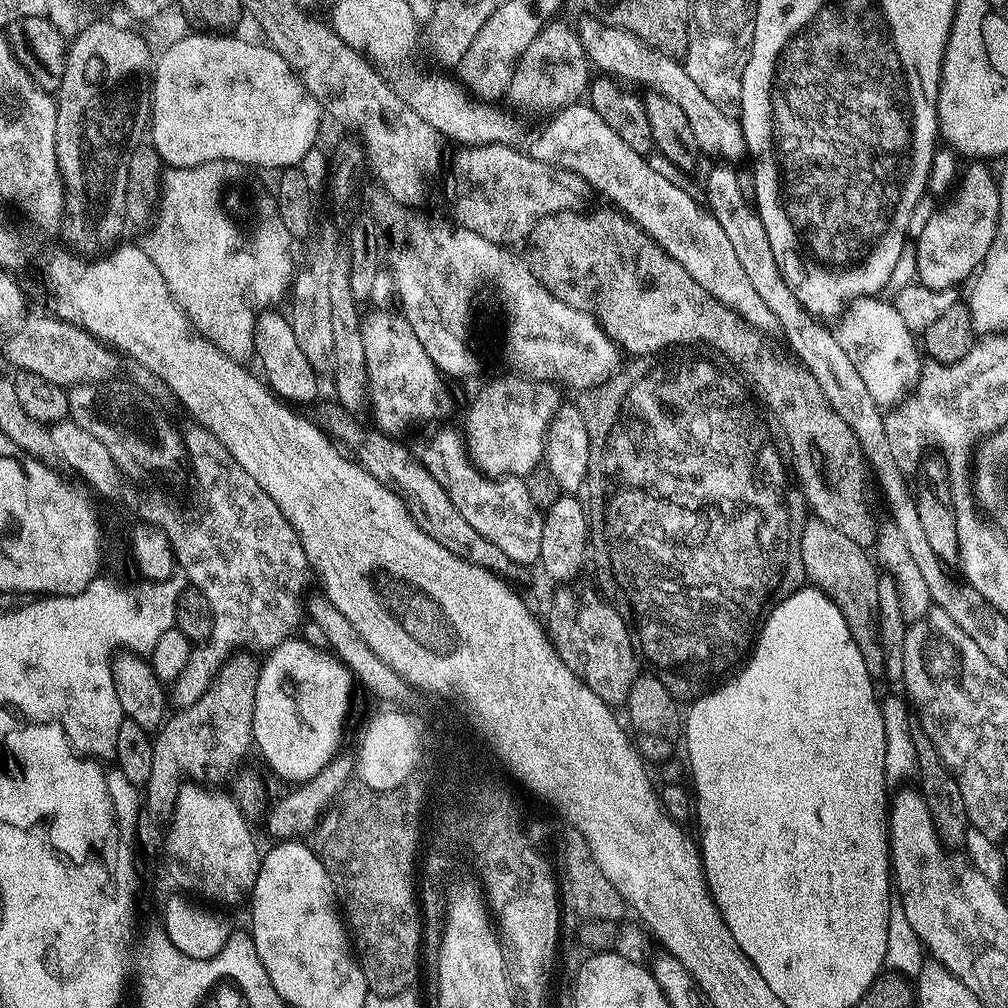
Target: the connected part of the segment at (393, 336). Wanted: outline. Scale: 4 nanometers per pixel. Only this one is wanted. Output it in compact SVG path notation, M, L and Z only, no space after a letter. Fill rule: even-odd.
M399 311L372 312L362 319L362 346L366 350L368 399L375 427L399 437L412 420L432 420L444 412L444 384L411 325Z

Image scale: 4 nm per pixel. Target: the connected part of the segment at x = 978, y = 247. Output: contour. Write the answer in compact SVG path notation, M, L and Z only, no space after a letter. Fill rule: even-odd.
M972 162L969 165L965 172L963 169L962 179L951 193L952 200L946 201L921 226L920 237L916 240L919 283L934 290L956 288L971 272L973 275L984 263L998 230L1000 186L997 177L988 169L987 163Z

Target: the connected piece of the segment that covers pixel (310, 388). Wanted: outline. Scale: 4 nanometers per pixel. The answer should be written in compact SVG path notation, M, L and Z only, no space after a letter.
M274 308L265 309L255 320L253 353L266 372L265 381L277 396L292 404L313 403L320 394L318 393L318 374L299 349L289 317L285 313L282 315L276 311L278 310Z

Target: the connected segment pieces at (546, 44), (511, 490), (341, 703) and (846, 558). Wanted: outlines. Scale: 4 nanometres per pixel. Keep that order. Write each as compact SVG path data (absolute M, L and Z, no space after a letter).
M546 26L543 28L538 34L538 38L534 38L534 42L530 42L530 46L526 46L526 50L520 61L517 62L514 74L510 78L510 86L506 93L506 100L509 100L510 103L517 104L520 108L529 108L532 112L544 112L549 108L549 113L555 114L561 108L577 103L587 93L590 83L588 57L579 36L576 35L575 27L552 27Z
M452 428L442 429L424 449L419 450L418 457L426 470L441 483L466 522L498 546L513 565L532 566L539 561L544 512L534 498L530 498L530 490L521 477L486 478L468 456L463 435Z
M289 638L284 640L277 648L271 649L267 653L268 661L265 659L260 666L260 677L258 678L258 686L254 694L254 726L252 727L252 738L255 747L260 747L260 752L264 755L264 760L281 776L284 780L296 780L292 782L303 782L314 778L314 774L318 774L318 770L324 768L331 760L337 759L340 748L340 739L343 738L344 723L348 720L348 703L352 700L352 686L354 687L354 677L351 670L333 654L327 647L315 648L308 640L296 640L297 638Z
M815 518L805 519L800 545L805 577L826 593L834 606L838 606L842 618L846 618L846 626L850 626L850 638L858 642L858 650L862 653L862 662L866 662L868 673L873 678L883 677L885 652L883 642L880 641L877 591L881 573L873 557L865 549L850 542L846 534Z

